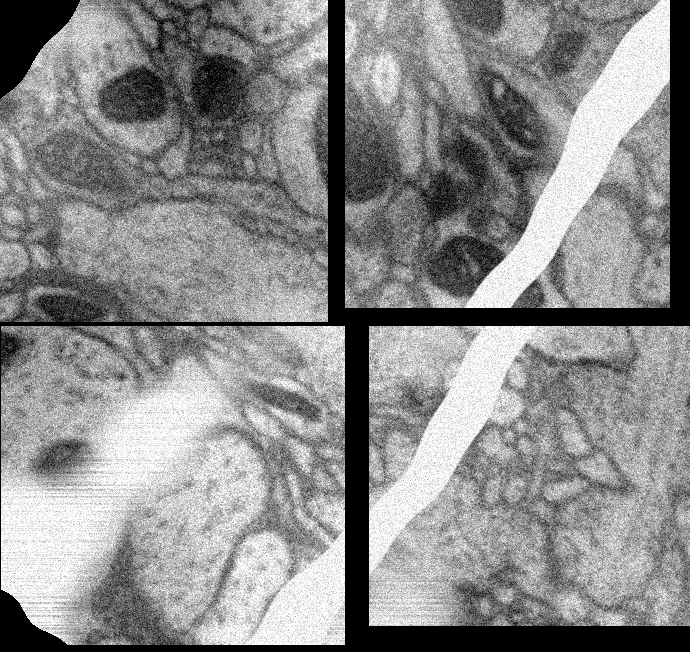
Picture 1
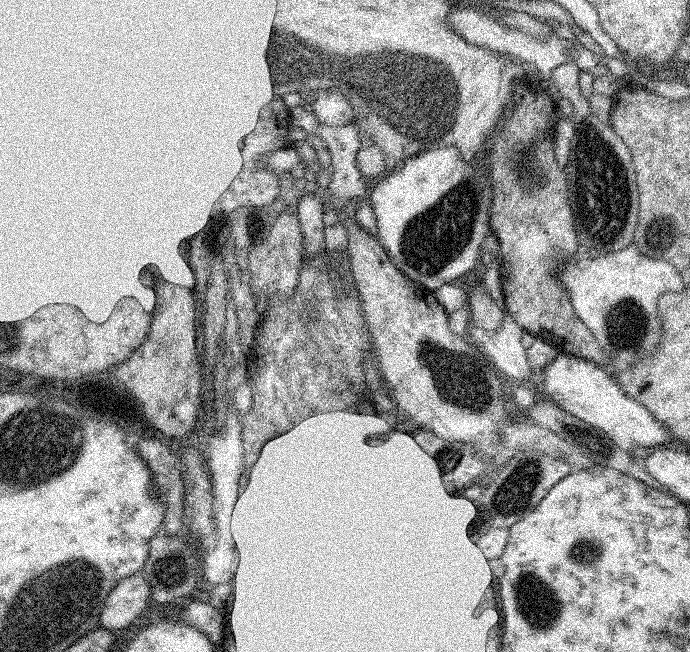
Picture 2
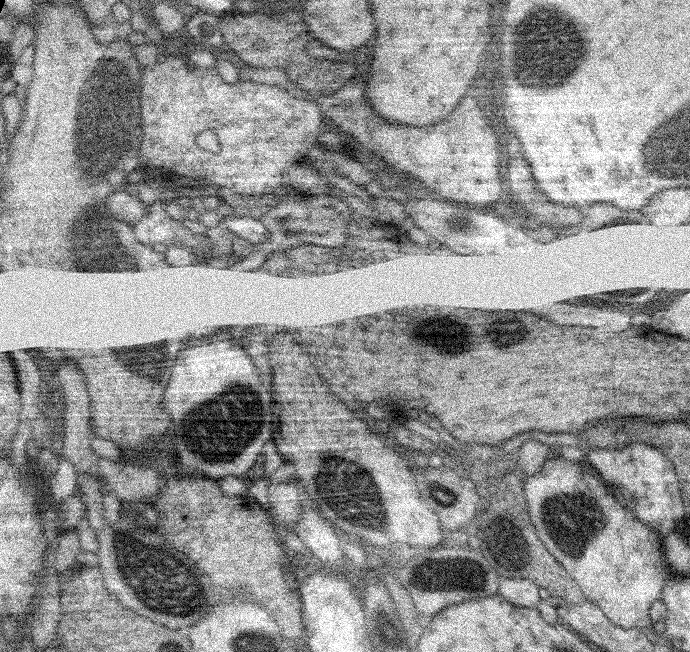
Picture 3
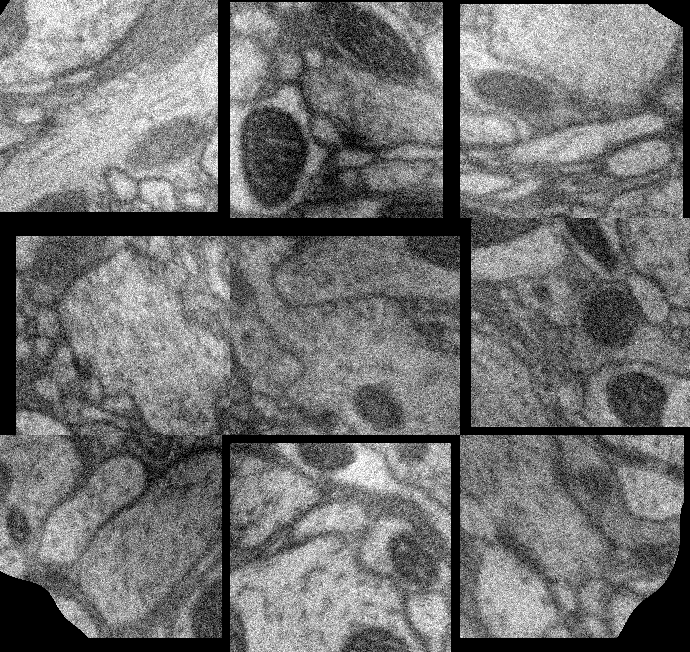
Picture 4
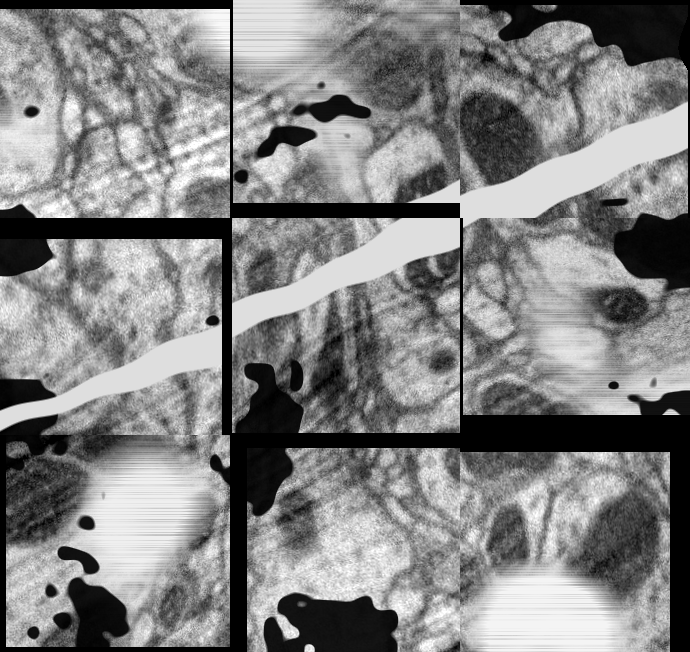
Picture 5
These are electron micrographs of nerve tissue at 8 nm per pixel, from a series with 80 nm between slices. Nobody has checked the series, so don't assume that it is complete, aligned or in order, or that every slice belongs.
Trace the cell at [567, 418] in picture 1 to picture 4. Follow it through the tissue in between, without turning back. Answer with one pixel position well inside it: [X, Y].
[159, 193]

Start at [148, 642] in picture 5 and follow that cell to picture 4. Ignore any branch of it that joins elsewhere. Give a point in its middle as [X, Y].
[429, 608]

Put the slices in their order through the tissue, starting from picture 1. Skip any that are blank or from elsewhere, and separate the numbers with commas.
1, 4, 3, 2, 5

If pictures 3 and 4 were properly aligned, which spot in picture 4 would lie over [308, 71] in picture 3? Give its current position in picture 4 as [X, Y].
[146, 435]

